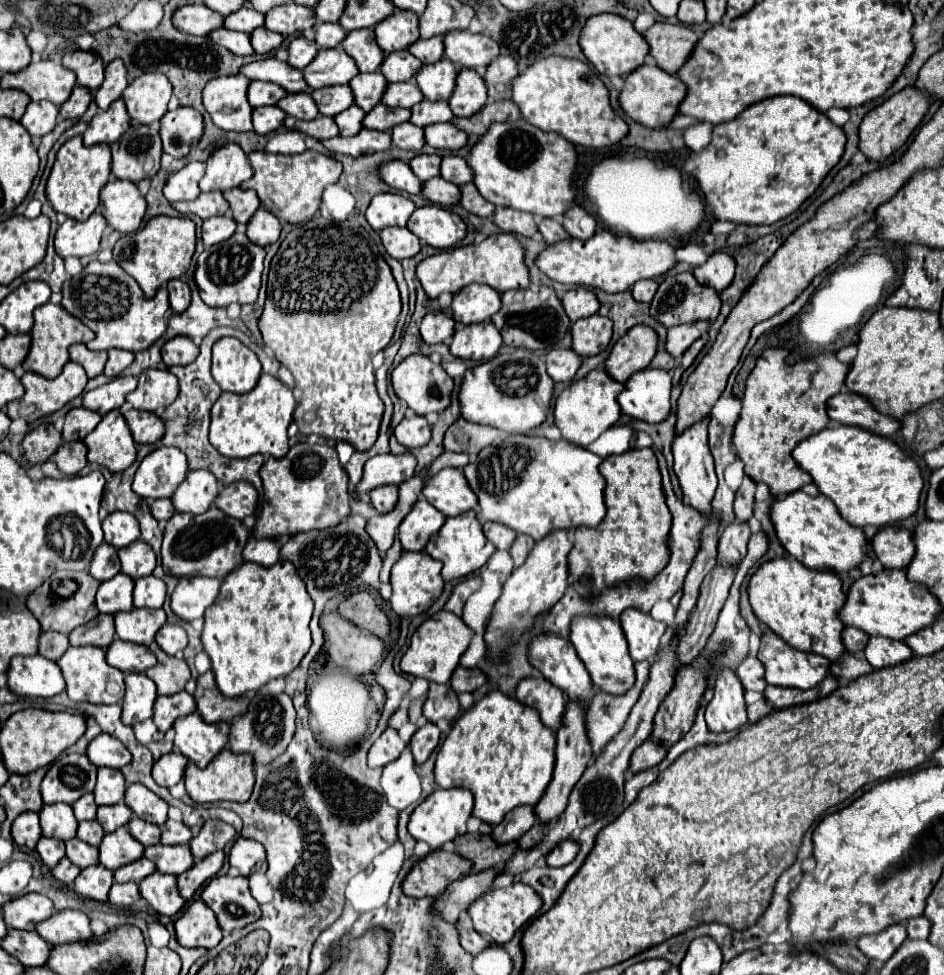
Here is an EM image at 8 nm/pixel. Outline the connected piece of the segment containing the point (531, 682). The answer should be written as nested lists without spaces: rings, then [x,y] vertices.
[[[522,679],[520,687],[516,687],[516,699],[526,707],[536,709],[542,723],[552,731],[558,731],[558,727],[562,725],[566,699],[556,685],[548,683],[548,679]]]

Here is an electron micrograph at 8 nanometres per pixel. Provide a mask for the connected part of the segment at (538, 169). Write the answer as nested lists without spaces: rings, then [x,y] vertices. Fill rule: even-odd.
[[[524,119],[512,123],[492,123],[472,145],[468,165],[472,167],[472,181],[476,189],[496,207],[512,207],[536,217],[556,217],[562,215],[566,205],[574,199],[574,145],[562,135],[540,131]]]

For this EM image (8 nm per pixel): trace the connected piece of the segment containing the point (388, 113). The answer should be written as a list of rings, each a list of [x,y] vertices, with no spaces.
[[[378,103],[370,113],[366,113],[364,117],[364,127],[368,129],[378,129],[378,131],[388,131],[398,123],[404,123],[410,119],[410,111],[408,109],[400,109],[400,107],[388,107]]]

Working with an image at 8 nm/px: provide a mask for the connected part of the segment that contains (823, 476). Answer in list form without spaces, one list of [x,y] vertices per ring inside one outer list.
[[[836,425],[804,439],[792,453],[794,461],[834,501],[840,515],[856,527],[882,527],[912,517],[920,505],[924,477],[920,465],[892,439],[862,427]]]

